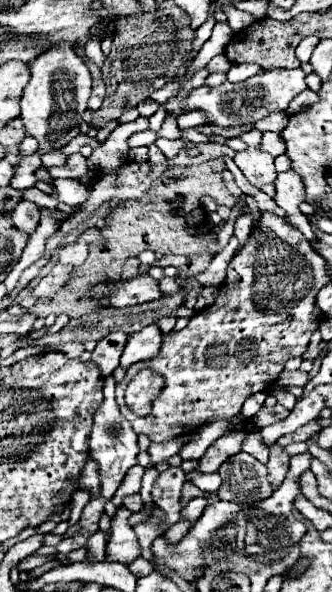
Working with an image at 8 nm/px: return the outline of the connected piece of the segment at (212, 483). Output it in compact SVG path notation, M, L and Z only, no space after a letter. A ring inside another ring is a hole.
M190 471L190 481L204 493L212 493L212 495L218 495L218 489L220 489L220 475L218 473L198 473L198 471Z

